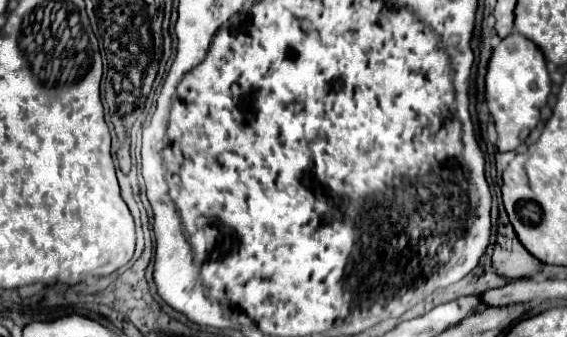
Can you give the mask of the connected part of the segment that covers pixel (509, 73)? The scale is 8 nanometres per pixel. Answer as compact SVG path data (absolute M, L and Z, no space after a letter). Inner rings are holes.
M517 31L501 39L493 49L485 75L485 101L497 129L497 149L515 151L539 123L541 107L547 103L551 79L543 53Z

